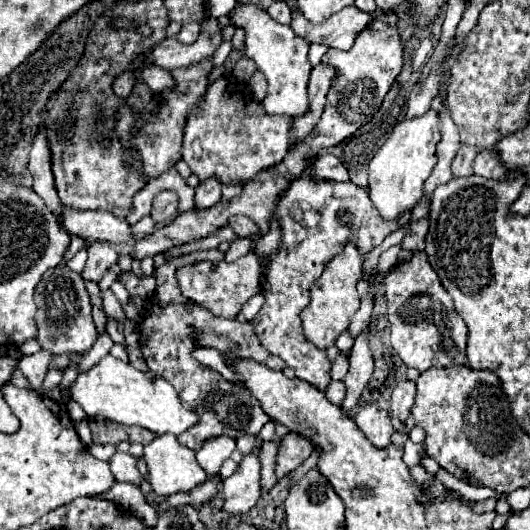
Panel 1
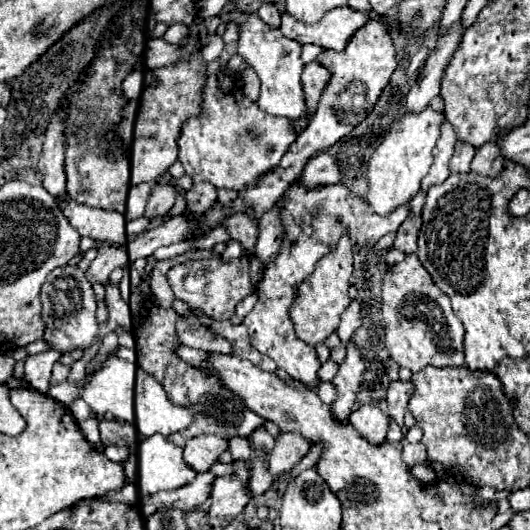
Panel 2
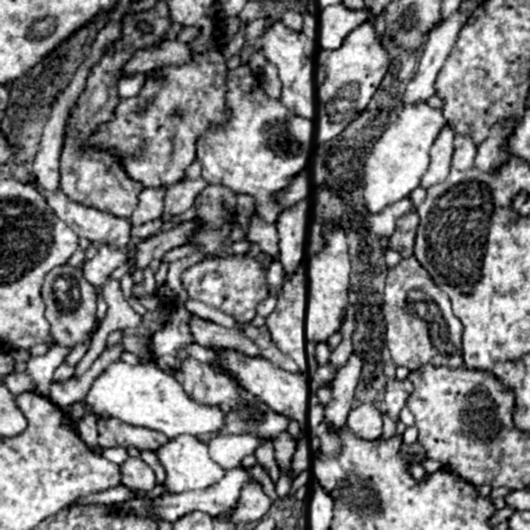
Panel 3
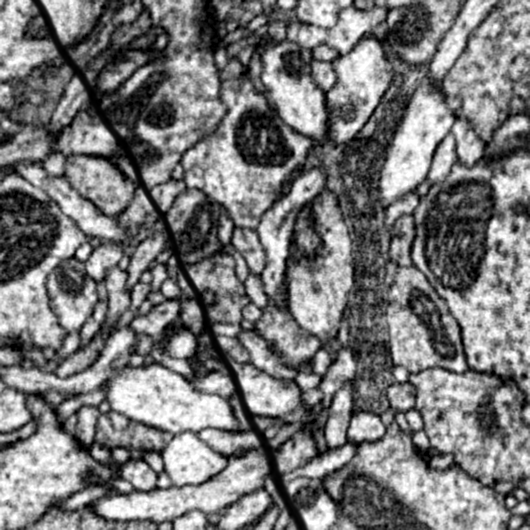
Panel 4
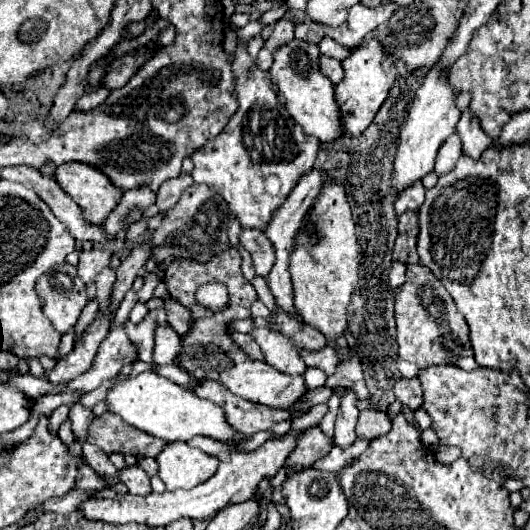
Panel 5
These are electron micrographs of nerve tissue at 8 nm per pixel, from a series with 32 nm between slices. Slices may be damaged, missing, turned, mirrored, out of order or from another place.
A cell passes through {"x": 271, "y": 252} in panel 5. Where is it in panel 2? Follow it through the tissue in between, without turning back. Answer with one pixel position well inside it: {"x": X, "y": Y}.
{"x": 239, "y": 228}

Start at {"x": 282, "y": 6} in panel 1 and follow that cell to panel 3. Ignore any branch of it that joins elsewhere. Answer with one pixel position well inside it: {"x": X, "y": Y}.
{"x": 293, "y": 19}

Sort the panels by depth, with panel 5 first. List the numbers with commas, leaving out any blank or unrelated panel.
5, 4, 3, 2, 1

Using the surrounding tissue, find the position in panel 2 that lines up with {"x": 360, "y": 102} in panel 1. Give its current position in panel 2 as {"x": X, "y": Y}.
{"x": 353, "y": 102}

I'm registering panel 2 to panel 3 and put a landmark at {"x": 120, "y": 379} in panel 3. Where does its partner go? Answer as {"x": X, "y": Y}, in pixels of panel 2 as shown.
{"x": 121, "y": 379}

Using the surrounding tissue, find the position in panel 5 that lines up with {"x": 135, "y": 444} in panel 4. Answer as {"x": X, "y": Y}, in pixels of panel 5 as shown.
{"x": 128, "y": 447}

